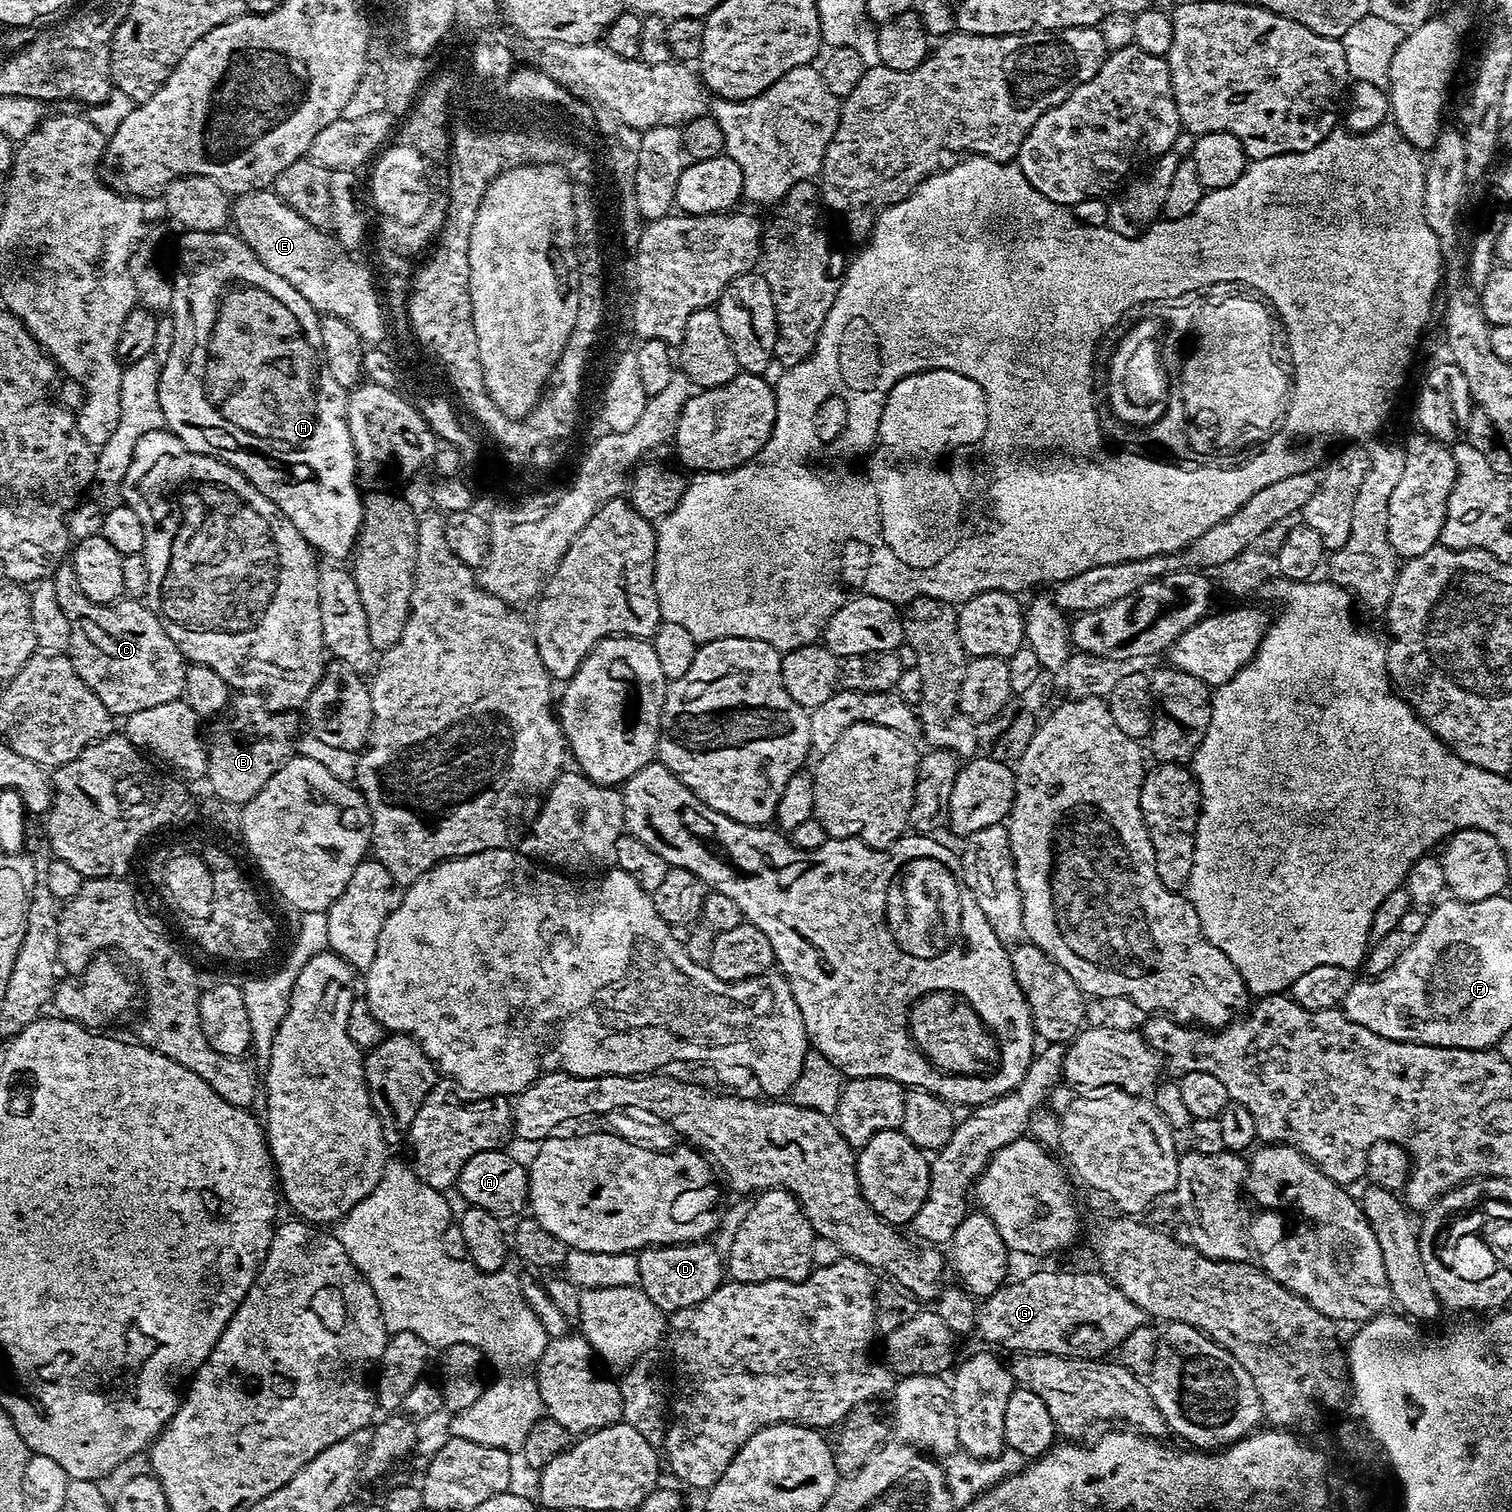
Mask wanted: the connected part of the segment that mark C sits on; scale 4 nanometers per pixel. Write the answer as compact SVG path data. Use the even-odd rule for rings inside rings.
M61 563L54 573L54 583L58 594L58 604L70 622L70 642L68 652L74 670L98 698L102 698L102 706L112 712L113 717L127 718L130 714L138 714L138 710L146 710L149 706L162 706L162 702L174 702L184 694L186 670L188 664L178 646L166 634L162 622L148 609L147 603L129 598L121 598L115 604L95 604L80 593L76 584L76 575L71 563Z

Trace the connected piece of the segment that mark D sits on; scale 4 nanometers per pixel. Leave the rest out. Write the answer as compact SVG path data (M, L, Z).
M712 1242L694 1244L661 1244L645 1248L637 1255L638 1287L647 1294L650 1302L665 1314L691 1310L702 1303L726 1280L726 1264Z

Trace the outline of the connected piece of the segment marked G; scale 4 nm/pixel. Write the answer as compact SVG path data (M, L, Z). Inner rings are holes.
M1099 1271L1092 1272L1032 1272L1029 1276L1024 1276L1021 1280L1013 1279L1005 1283L1004 1287L999 1288L994 1294L983 1297L982 1303L976 1309L975 1335L980 1335L988 1344L1005 1344L1008 1348L1013 1348L1013 1353L1023 1354L1025 1352L1041 1352L1042 1354L1054 1354L1055 1356L1069 1356L1072 1360L1103 1360L1109 1354L1115 1353L1120 1347L1120 1343L1127 1335L1133 1333L1138 1327L1146 1324L1144 1312L1122 1290L1115 1288L1105 1276L1101 1276Z

